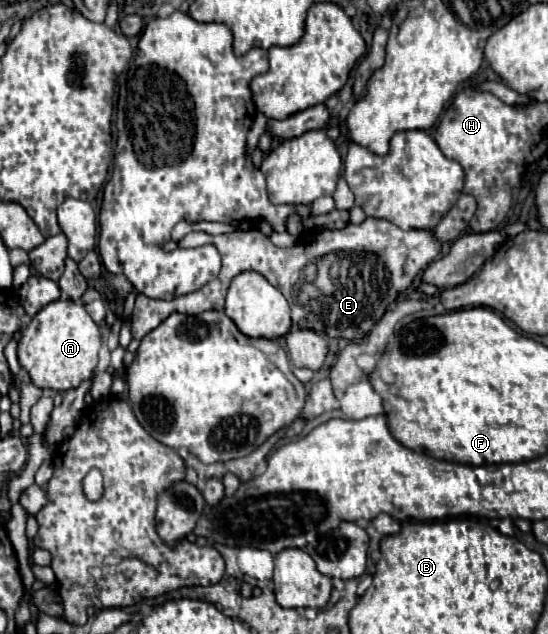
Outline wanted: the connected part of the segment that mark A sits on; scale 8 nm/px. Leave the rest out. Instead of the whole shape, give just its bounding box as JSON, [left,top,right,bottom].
[17,300,99,392]

